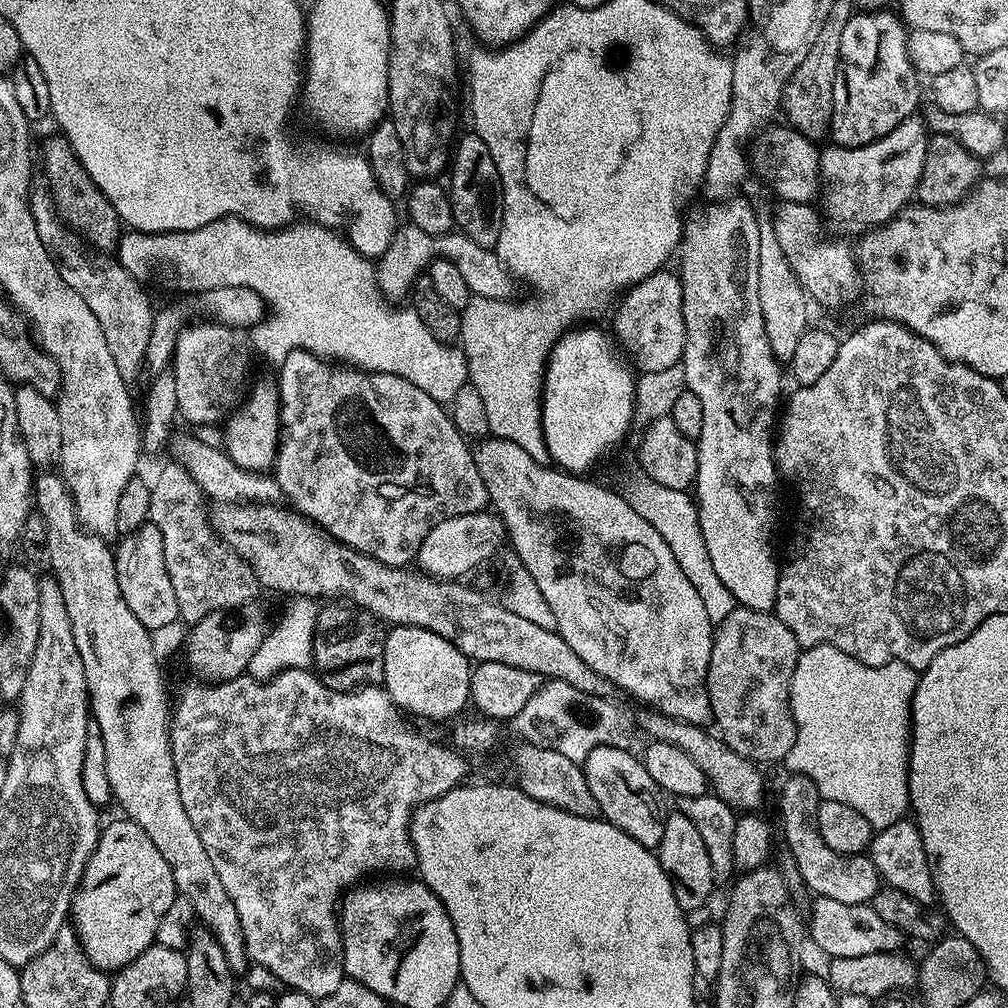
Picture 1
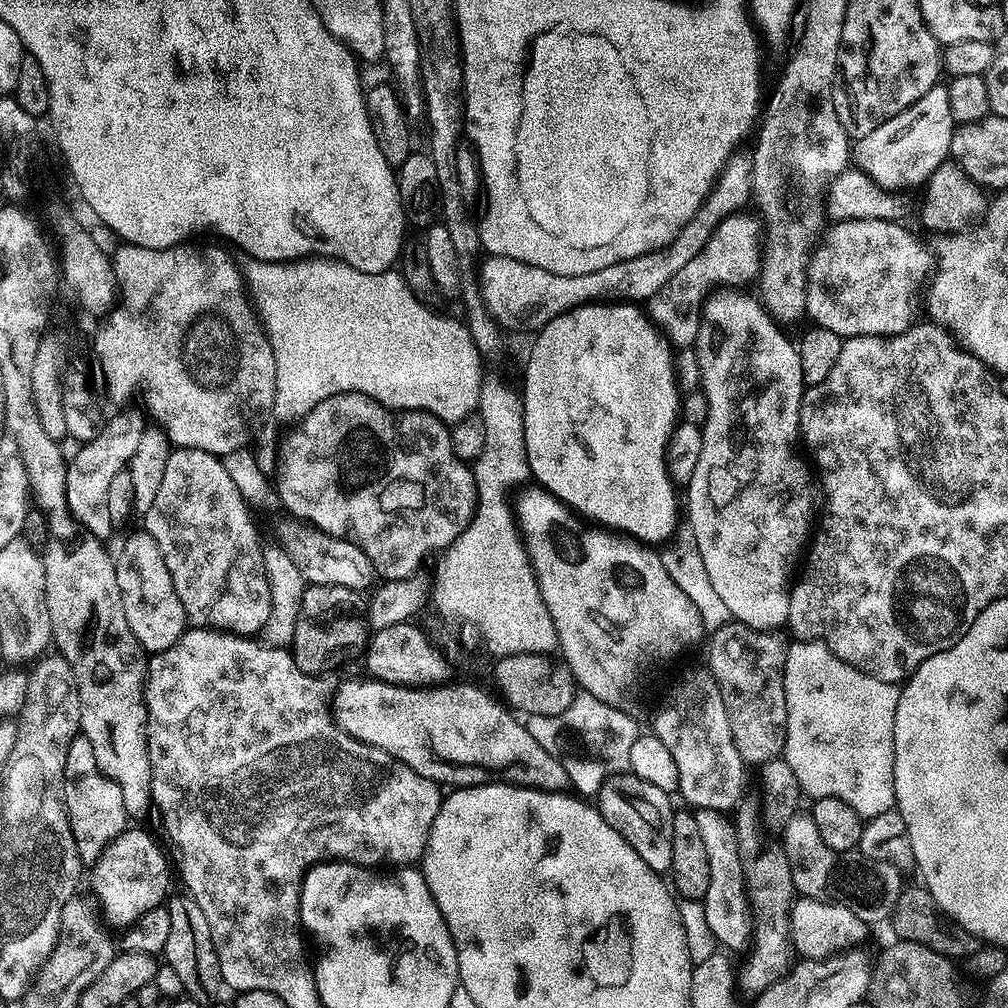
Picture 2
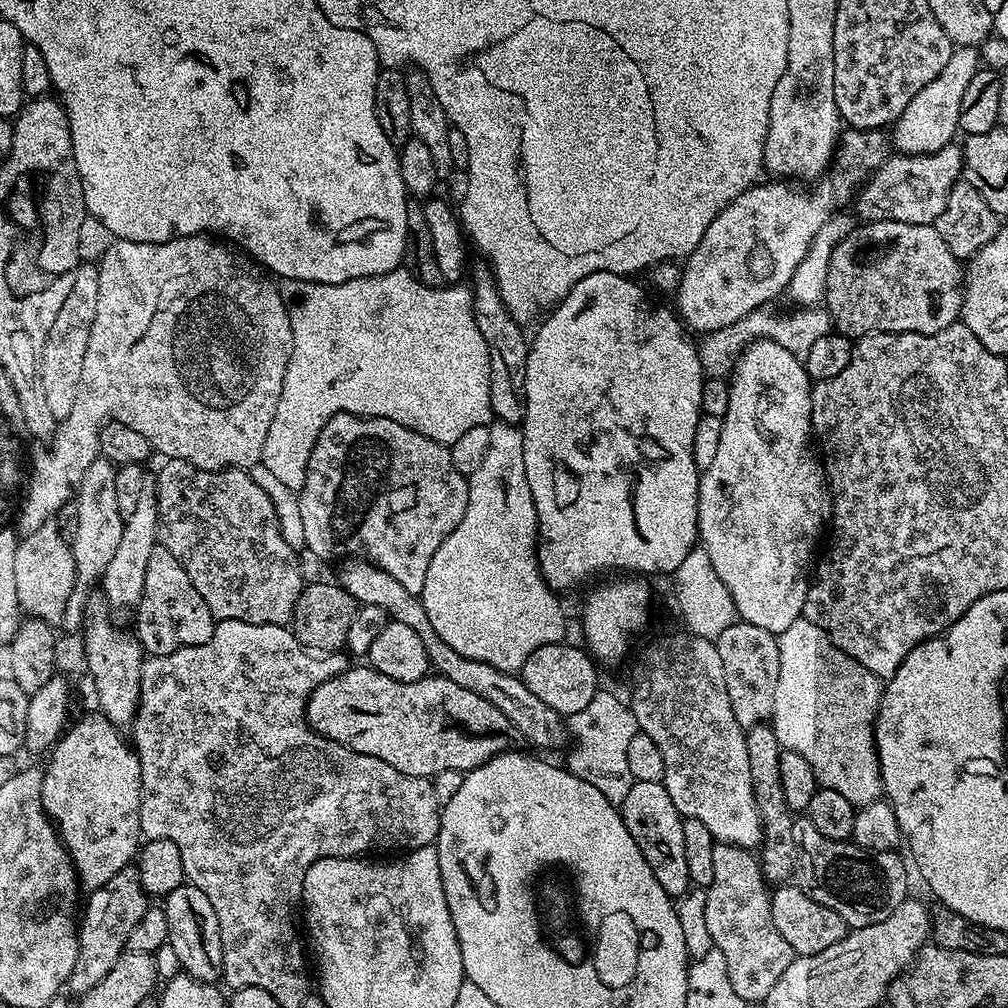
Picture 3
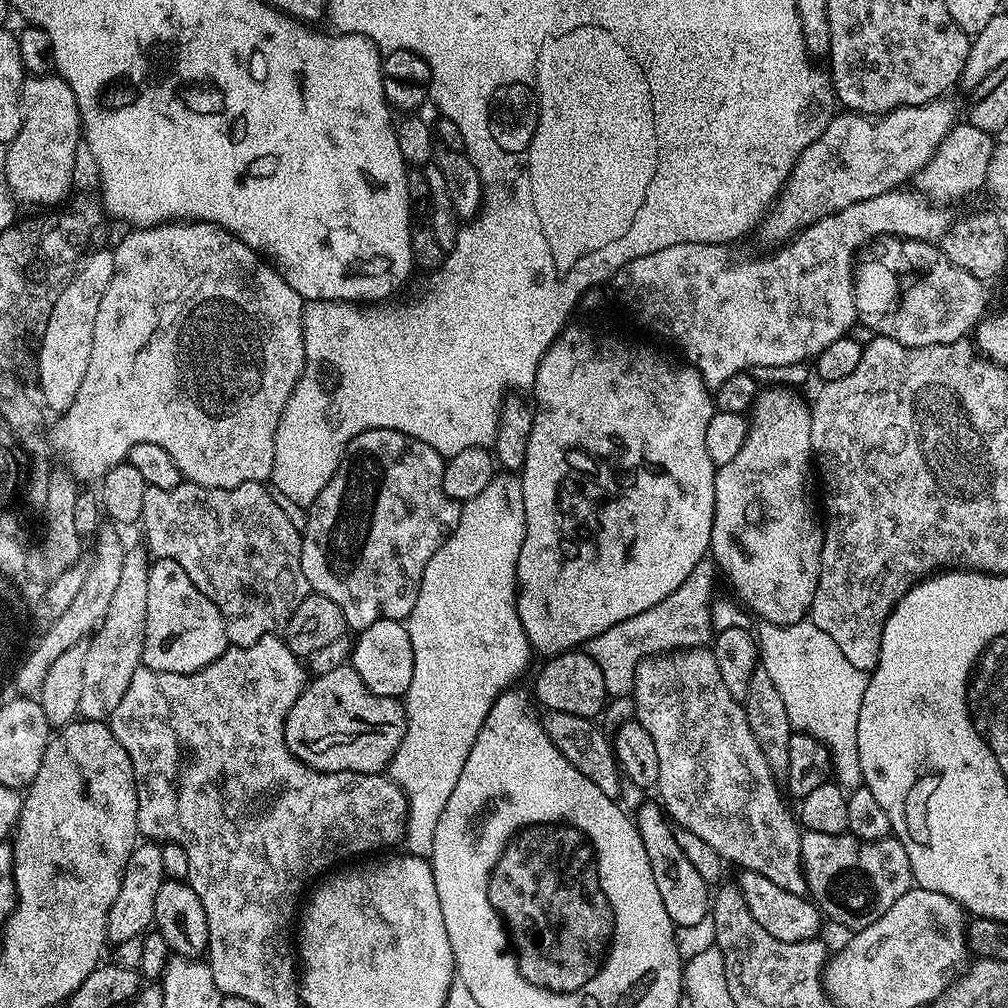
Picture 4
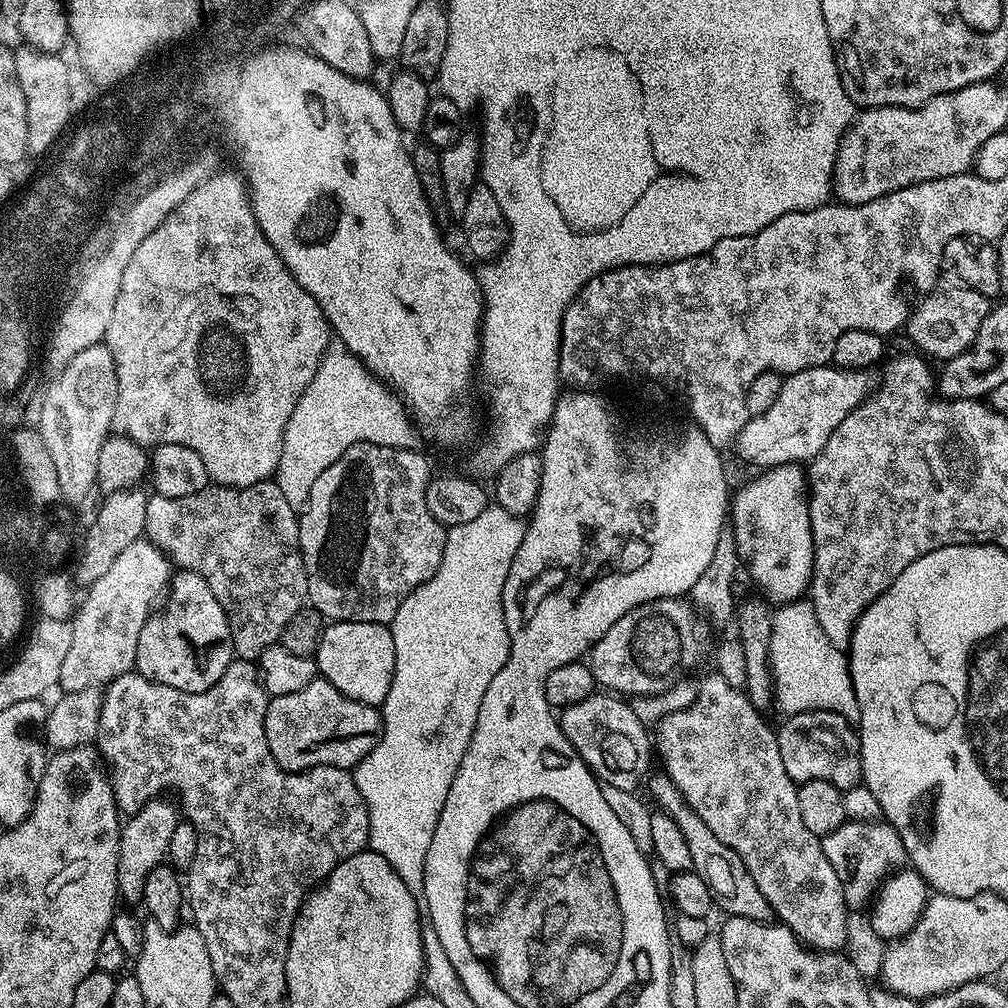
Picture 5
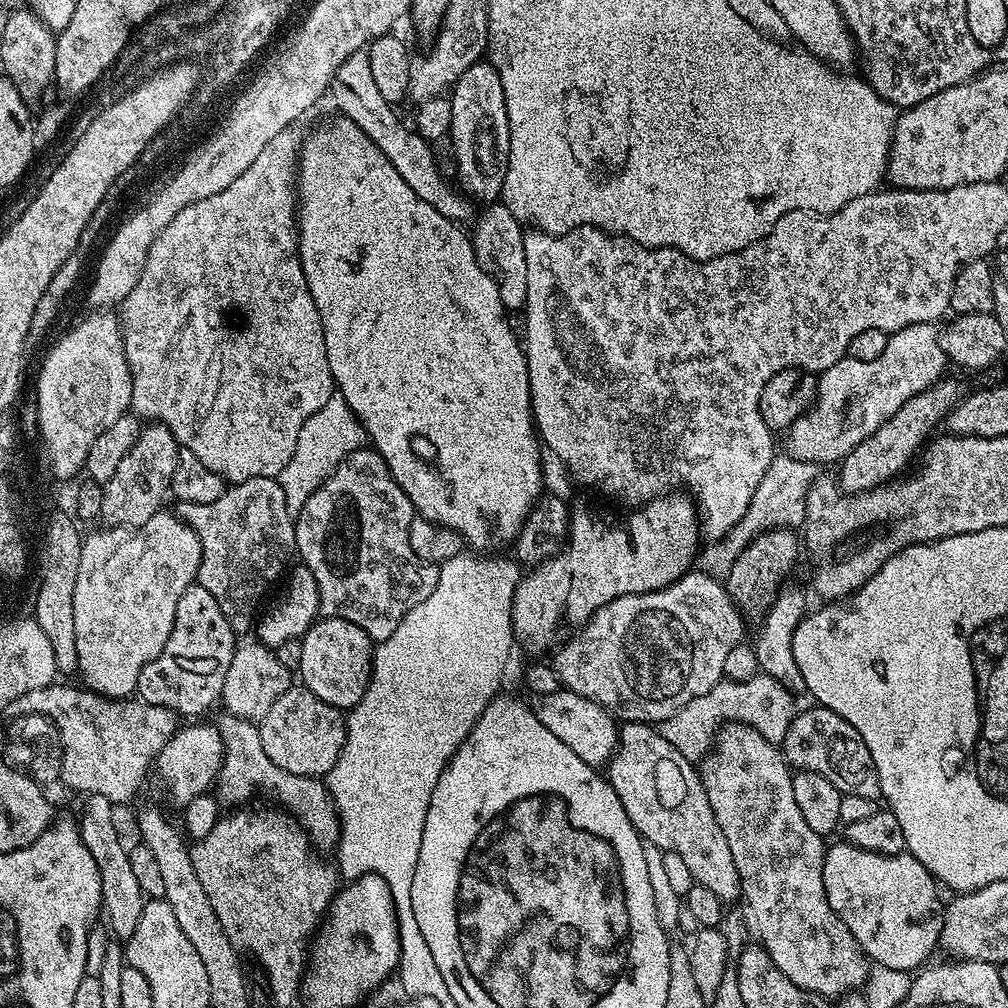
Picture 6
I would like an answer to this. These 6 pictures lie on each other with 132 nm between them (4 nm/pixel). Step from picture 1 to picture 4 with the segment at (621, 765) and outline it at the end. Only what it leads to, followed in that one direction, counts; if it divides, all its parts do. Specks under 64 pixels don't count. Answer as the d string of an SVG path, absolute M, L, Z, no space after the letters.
M659 803L642 805L634 812L634 819L638 834L642 834L642 846L646 846L650 870L654 870L654 882L658 882L658 894L662 894L662 906L666 906L666 914L670 914L677 928L697 925L710 914L710 885L686 859L682 846L678 846L677 829L673 821Z

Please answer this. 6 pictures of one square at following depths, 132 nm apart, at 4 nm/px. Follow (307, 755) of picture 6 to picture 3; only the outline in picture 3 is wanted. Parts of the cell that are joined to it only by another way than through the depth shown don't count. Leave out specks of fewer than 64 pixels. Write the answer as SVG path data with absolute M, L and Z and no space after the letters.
M352 666L341 672L339 676L332 676L326 682L319 684L311 696L309 696L308 707L306 709L308 725L319 736L325 736L327 740L333 740L335 744L340 744L344 748L354 750L358 754L380 758L382 762L388 762L390 766L394 766L394 770L402 770L402 774L426 776L429 778L436 778L439 772L460 772L459 774L467 774L473 768L482 766L486 761L493 760L495 756L500 756L513 747L513 726L506 718L506 714L502 714L502 710L498 710L496 706L490 702L486 702L486 698L474 694L474 690L466 690L462 686L458 686L458 682L450 682L450 678L439 674L423 676L418 682L398 682L394 678L386 678L386 674L382 674L370 666L363 667L355 668L355 666Z

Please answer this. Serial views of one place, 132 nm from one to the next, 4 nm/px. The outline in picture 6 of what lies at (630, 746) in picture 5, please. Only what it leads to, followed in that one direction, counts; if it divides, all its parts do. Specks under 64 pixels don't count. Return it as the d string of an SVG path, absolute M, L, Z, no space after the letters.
M561 690L554 694L542 694L532 696L530 700L532 713L562 742L570 746L582 762L586 762L592 768L599 769L607 765L612 755L616 753L616 746L620 743L617 717L598 702L590 702L590 698L582 698L582 694L574 694L567 690Z

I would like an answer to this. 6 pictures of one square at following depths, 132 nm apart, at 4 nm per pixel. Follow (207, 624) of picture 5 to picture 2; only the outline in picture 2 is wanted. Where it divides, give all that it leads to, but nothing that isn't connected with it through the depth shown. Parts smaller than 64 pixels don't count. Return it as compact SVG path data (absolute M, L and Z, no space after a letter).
M147 530L134 533L125 542L120 556L118 554L115 557L115 568L118 586L121 587L122 604L125 606L126 618L134 636L148 653L163 654L184 635L190 617L174 590L170 570L166 570L166 558L162 556L156 537L150 535Z

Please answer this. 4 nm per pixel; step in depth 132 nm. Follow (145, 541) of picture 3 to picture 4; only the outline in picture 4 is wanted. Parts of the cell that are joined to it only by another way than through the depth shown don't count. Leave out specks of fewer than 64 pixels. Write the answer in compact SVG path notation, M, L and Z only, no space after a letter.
M143 549L125 551L121 577L100 627L93 633L88 644L87 656L83 660L82 691L78 714L85 720L107 721L118 708L130 679L142 666L142 648L145 646L147 583L149 581L150 556Z

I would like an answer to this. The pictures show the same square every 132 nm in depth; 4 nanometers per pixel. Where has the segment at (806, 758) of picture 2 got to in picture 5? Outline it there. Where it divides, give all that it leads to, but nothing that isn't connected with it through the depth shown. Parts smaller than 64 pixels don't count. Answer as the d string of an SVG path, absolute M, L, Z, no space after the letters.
M811 599L791 600L773 611L768 667L772 669L775 703L778 708L780 704L784 714L826 710L859 721L858 698L854 694L848 657L826 638L826 630L818 623Z

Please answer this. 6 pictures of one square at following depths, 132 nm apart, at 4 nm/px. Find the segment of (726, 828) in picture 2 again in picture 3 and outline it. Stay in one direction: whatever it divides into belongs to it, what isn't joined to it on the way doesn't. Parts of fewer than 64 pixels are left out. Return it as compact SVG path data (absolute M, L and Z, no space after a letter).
M716 843L714 846L714 882L706 890L706 925L710 930L712 947L722 952L726 958L730 983L738 997L747 1002L759 1002L774 990L774 984L790 966L794 953L790 942L778 934L772 921L770 888L760 872L759 859L749 849L739 848L733 844Z

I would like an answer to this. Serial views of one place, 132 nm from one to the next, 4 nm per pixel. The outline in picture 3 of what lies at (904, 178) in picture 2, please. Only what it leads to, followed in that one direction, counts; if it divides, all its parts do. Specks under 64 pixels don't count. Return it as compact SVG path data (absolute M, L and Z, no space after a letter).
M953 47L950 62L942 66L938 78L924 86L896 120L890 132L890 140L895 151L906 156L925 156L953 143L955 136L952 135L957 135L960 127L958 114L962 110L962 94L966 94L970 78L974 78L974 74L980 71L981 67L981 53L975 47Z

